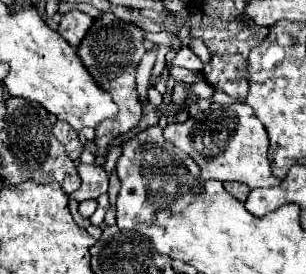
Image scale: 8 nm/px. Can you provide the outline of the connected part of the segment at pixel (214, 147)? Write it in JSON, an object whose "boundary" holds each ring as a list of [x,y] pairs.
{"boundary":[[[246,103],[212,105],[208,111],[190,117],[184,123],[170,123],[164,127],[164,139],[174,143],[198,163],[202,179],[240,181],[250,189],[274,187],[280,183],[270,169],[266,129]]]}

